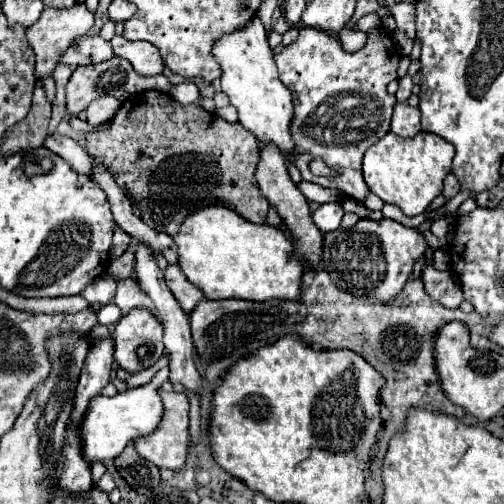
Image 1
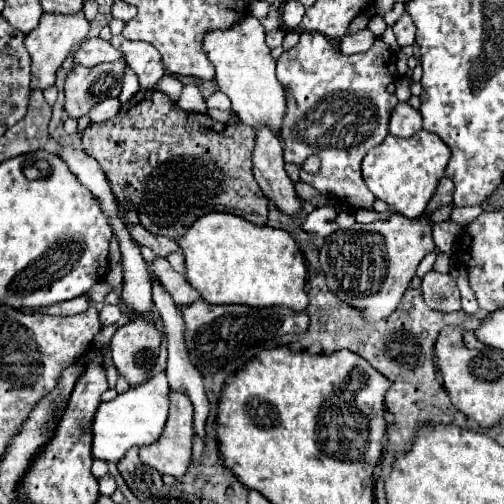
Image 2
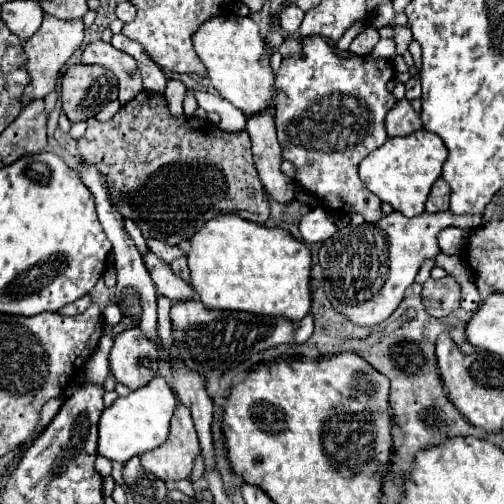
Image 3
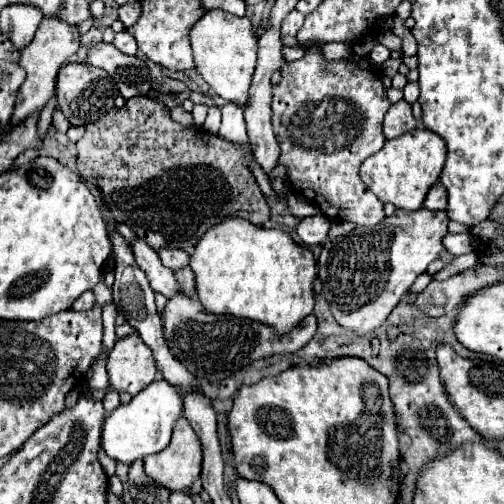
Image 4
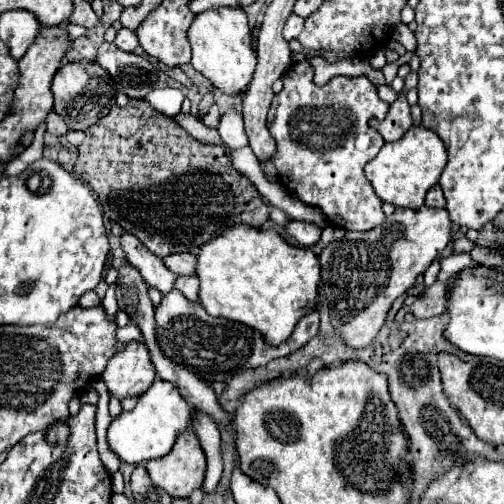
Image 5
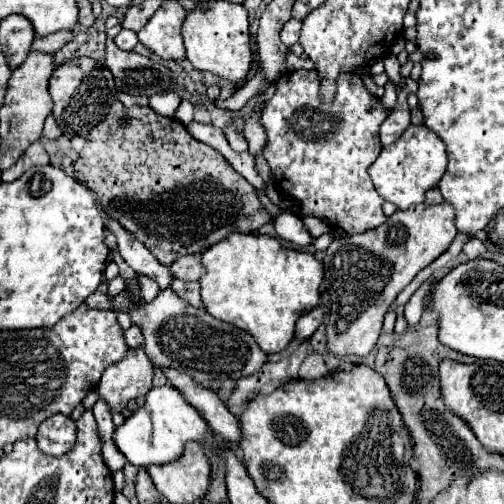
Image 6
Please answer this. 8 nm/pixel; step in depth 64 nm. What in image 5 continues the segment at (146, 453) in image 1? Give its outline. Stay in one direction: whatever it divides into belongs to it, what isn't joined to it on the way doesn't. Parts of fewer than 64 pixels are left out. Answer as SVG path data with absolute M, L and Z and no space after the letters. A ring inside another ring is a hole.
M190 432L176 440L176 448L168 456L150 460L146 470L154 486L168 492L170 498L188 498L192 490L202 488L206 456L196 434Z

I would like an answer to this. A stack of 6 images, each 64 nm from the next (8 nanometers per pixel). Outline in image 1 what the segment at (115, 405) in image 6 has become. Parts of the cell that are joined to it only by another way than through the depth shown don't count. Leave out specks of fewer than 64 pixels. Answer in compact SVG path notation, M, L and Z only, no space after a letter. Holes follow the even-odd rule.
M144 308L122 316L114 332L114 360L128 374L138 374L152 366L164 352L162 324Z

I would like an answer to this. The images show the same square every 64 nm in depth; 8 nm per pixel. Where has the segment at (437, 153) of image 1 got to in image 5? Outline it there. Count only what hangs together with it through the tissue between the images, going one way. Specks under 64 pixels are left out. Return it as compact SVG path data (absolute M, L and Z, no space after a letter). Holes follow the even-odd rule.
M412 126L398 142L384 144L378 156L366 164L364 174L374 186L382 202L390 202L402 208L420 208L426 192L438 184L442 170L446 168L446 148L440 136L424 126Z

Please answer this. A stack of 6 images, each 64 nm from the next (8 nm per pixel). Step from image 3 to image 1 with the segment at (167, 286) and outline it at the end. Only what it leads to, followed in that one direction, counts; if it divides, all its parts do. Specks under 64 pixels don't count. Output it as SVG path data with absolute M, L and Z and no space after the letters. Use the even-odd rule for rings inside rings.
M168 266L164 270L164 280L166 280L166 286L170 288L170 292L174 294L174 298L184 308L184 312L192 312L192 308L204 298L200 288L190 284L178 266Z

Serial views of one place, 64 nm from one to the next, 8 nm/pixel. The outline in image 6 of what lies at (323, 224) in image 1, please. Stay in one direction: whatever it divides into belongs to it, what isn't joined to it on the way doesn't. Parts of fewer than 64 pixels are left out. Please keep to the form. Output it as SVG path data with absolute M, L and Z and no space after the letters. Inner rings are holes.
M280 208L278 216L274 218L274 230L276 230L278 238L288 240L288 242L302 246L302 248L310 246L310 242L312 242L312 236L308 234L302 218L286 208Z

